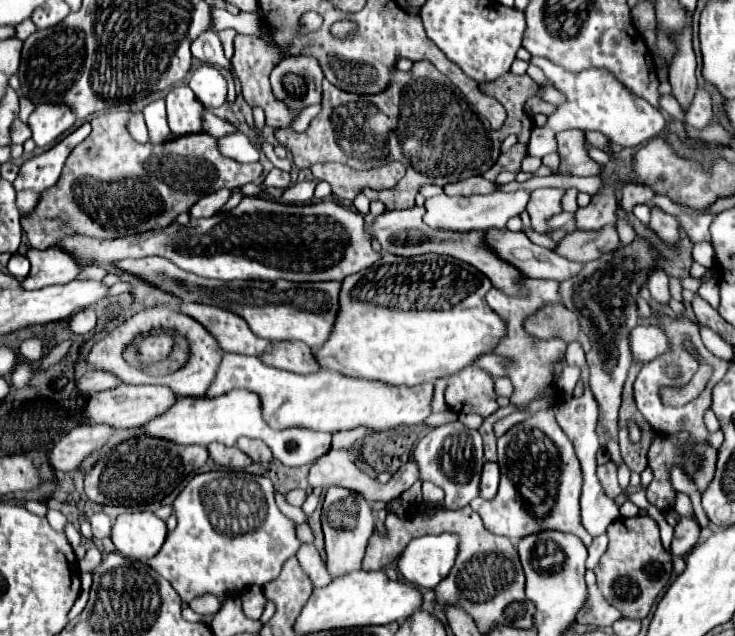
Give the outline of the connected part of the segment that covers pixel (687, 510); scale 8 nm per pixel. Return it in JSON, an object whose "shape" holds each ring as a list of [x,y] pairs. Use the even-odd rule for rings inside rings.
{"shape":[[[677,493],[674,510],[680,516],[691,516],[693,513],[693,506],[690,498],[684,493]]]}

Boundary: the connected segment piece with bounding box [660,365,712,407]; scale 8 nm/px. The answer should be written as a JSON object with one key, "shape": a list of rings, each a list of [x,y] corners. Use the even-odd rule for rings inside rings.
{"shape":[[[700,365],[698,373],[692,377],[690,383],[680,385],[680,387],[662,387],[660,389],[662,403],[674,405],[674,407],[686,405],[688,401],[692,401],[694,397],[698,397],[702,393],[702,389],[706,387],[706,381],[710,379],[710,373],[712,373],[712,369],[708,365]]]}

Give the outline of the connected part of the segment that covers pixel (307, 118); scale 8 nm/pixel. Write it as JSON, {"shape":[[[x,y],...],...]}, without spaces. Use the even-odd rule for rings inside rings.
{"shape":[[[316,104],[307,107],[300,113],[300,115],[290,124],[290,128],[296,132],[305,131],[313,119],[314,115],[317,115],[321,110],[321,104]]]}

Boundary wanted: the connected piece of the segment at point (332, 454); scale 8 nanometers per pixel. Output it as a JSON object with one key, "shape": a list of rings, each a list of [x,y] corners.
{"shape":[[[330,449],[324,457],[320,457],[312,467],[310,467],[310,473],[308,473],[308,483],[310,487],[332,487],[332,485],[338,485],[338,487],[346,487],[354,493],[360,493],[366,501],[384,501],[384,503],[390,503],[394,499],[398,499],[406,489],[412,487],[412,483],[416,483],[418,477],[416,477],[416,463],[410,459],[408,463],[404,463],[394,475],[392,479],[386,483],[386,485],[380,485],[376,479],[368,477],[362,469],[358,469],[358,465],[354,465],[352,457],[342,449],[342,451],[336,451],[336,449]]]}

